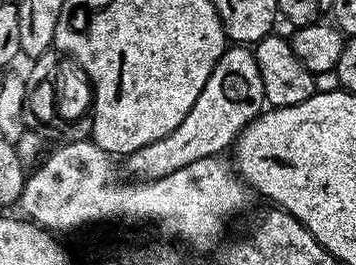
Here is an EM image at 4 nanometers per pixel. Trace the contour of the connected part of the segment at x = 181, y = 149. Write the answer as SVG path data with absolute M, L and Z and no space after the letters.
M229 44L214 71L210 71L210 79L206 79L206 87L202 87L202 95L198 95L186 119L182 119L170 135L127 154L128 169L132 172L129 174L136 179L153 181L189 163L198 163L198 159L221 156L235 146L242 130L260 116L265 105L262 75L258 72L255 52L242 45Z

